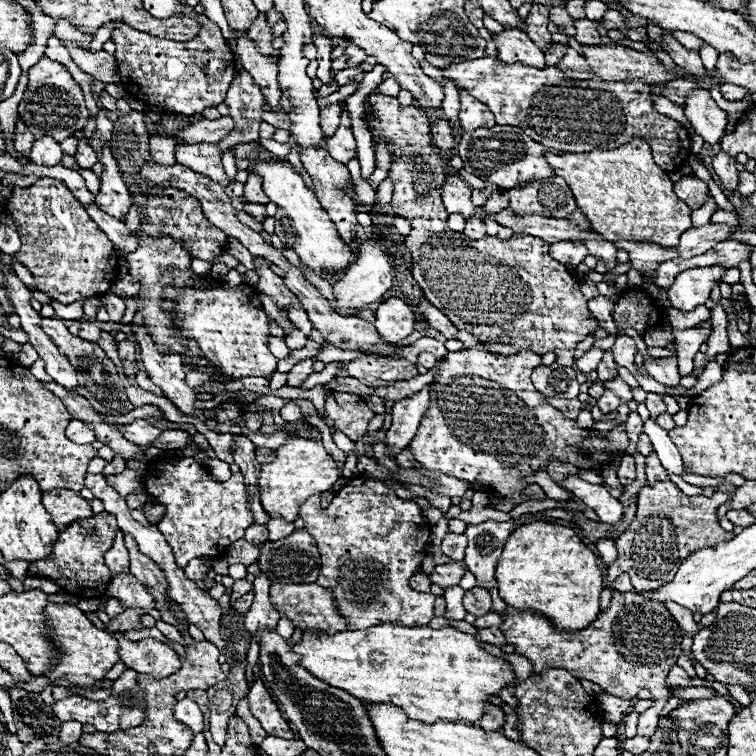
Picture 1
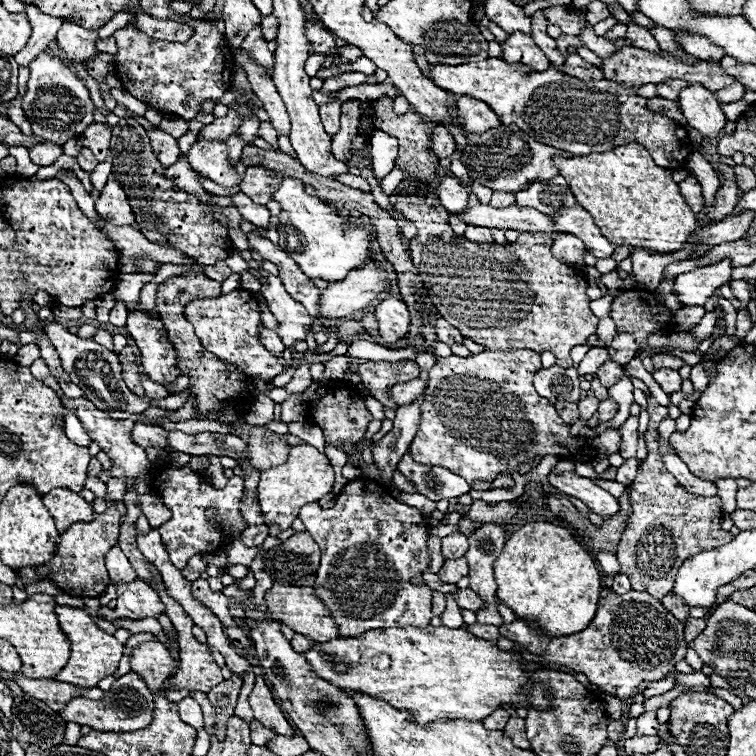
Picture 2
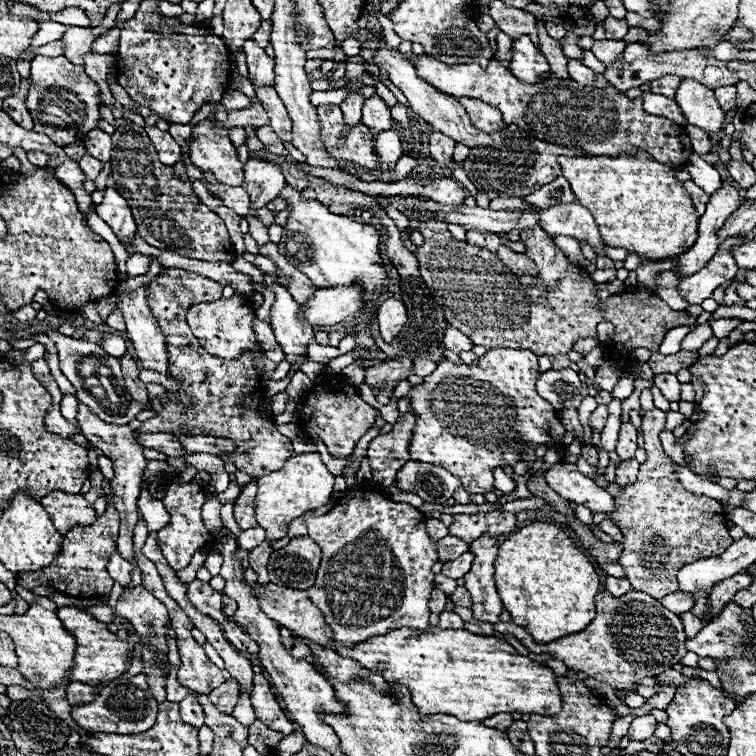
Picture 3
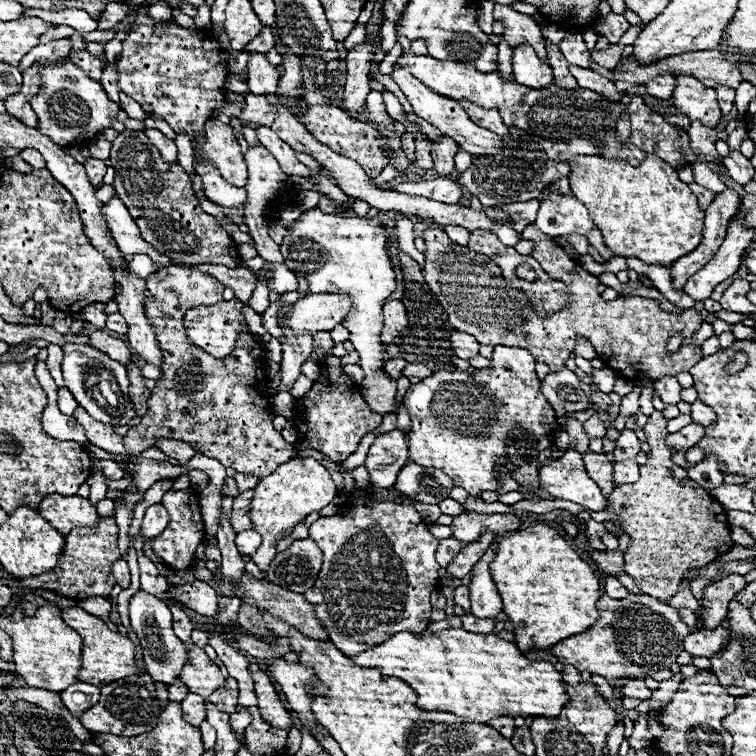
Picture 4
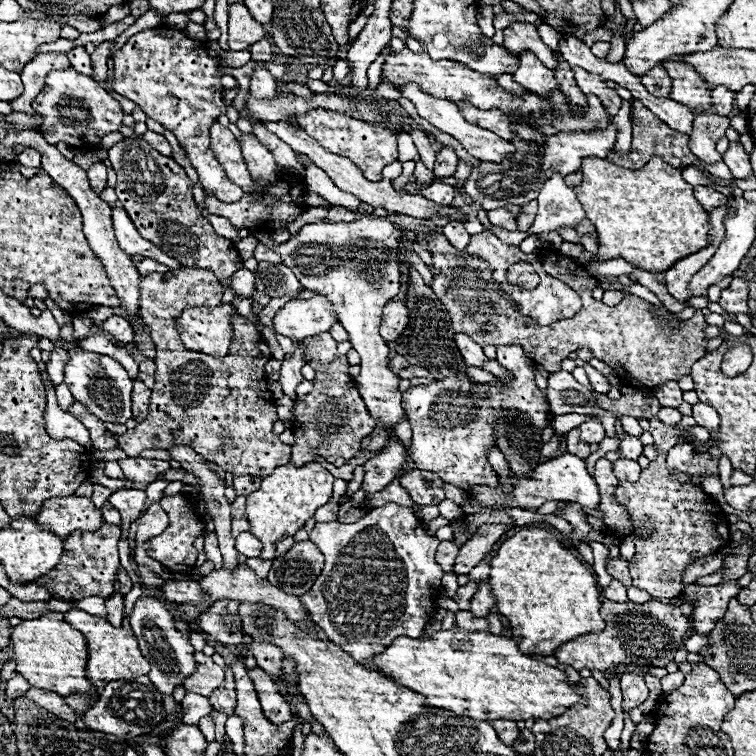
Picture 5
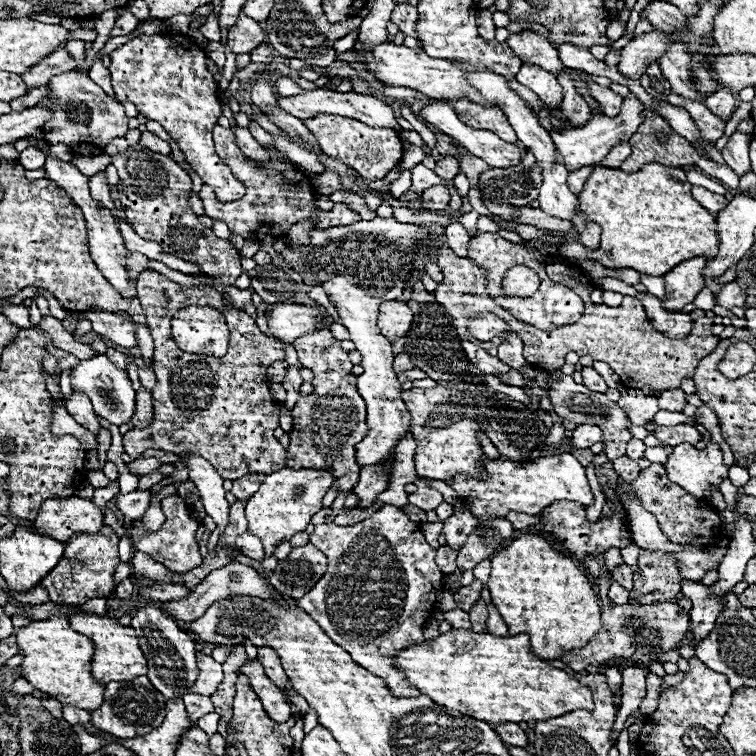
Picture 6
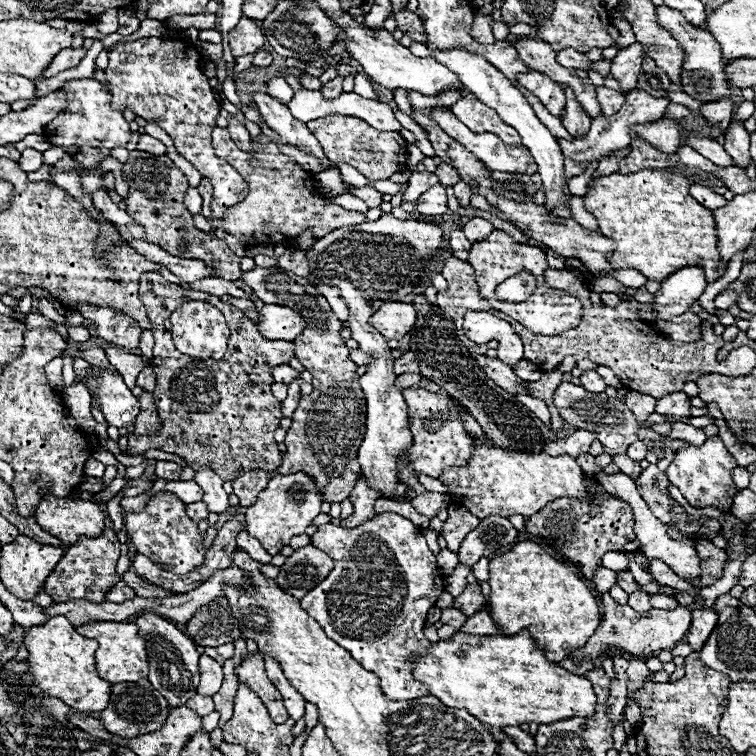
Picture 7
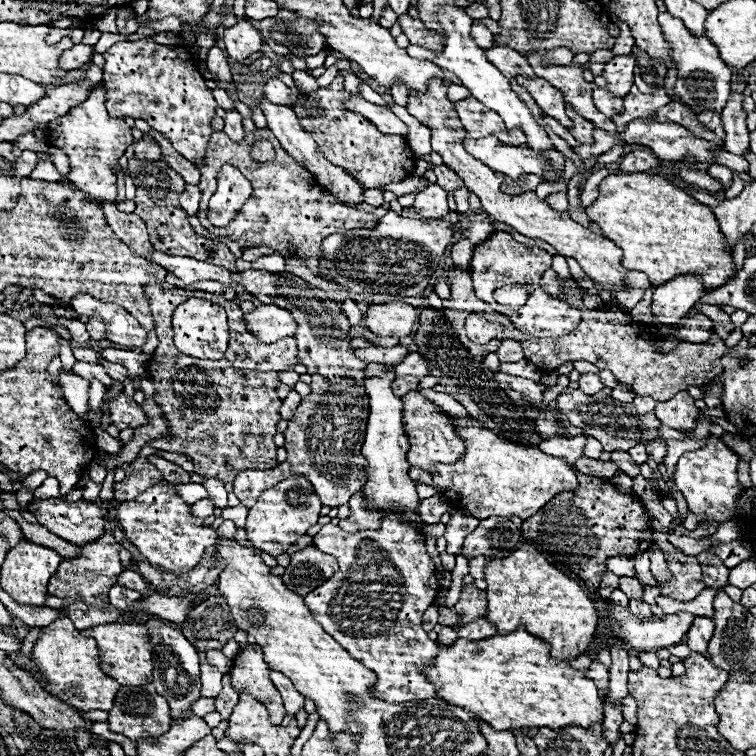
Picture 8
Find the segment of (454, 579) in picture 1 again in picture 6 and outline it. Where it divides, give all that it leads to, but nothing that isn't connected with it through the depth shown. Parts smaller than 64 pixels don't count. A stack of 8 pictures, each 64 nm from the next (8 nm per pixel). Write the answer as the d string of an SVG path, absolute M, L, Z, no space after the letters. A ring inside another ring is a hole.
M490 518L480 522L458 552L458 560L456 560L458 568L472 570L478 562L502 550L506 542L512 538L512 534L514 528L506 518Z

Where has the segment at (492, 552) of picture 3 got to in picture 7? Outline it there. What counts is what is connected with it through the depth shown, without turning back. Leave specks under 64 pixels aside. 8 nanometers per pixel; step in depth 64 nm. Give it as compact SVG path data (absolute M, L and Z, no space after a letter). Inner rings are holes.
M484 608L478 614L474 614L472 618L468 618L466 624L460 628L460 632L474 634L474 636L494 636L494 634L498 634L498 628Z

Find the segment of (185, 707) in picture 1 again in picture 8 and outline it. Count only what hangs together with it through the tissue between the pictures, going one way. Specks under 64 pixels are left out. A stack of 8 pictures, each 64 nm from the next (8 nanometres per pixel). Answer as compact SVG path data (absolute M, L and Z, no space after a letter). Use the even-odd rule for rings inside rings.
M200 698L200 700L196 700L196 704L192 706L192 712L194 712L196 716L206 716L206 714L210 714L210 712L214 712L214 710L216 710L214 698Z

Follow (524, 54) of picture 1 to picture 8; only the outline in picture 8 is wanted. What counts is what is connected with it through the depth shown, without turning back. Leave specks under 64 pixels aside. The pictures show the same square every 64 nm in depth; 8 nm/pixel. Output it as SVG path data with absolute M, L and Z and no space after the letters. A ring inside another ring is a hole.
M518 76L516 80L520 86L524 86L528 90L528 94L536 100L536 104L544 110L546 116L556 118L564 128L572 128L572 120L566 114L566 104L564 104L560 90L552 88L544 78Z

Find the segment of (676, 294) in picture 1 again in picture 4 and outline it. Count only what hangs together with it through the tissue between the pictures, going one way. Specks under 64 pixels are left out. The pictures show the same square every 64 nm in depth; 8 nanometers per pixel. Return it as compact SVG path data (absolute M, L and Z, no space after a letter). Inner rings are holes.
M734 216L728 222L726 240L722 242L714 258L686 282L684 292L692 296L694 300L706 300L710 292L714 290L714 286L718 286L732 274L736 274L740 266L740 258L744 250L752 244L752 238L754 238L754 230L744 226L742 218L744 216Z

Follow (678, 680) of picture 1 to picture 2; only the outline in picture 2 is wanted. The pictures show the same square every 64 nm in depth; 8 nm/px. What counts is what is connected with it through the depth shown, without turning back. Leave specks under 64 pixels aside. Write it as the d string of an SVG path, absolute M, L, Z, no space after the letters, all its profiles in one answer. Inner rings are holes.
M664 678L664 680L656 682L656 684L650 684L650 688L644 690L644 698L652 698L652 696L658 696L658 694L664 694L664 692L668 692L672 688L674 688L674 682L670 678Z

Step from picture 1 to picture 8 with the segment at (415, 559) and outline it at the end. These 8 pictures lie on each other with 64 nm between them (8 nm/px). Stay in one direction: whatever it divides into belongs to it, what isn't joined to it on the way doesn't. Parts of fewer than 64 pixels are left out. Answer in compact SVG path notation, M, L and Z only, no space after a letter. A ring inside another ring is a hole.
M394 514L382 520L380 530L362 530L362 532L344 532L334 524L322 526L314 536L314 546L322 552L328 552L338 558L340 570L336 576L326 580L322 586L314 588L304 596L306 606L312 610L312 616L322 624L322 628L342 644L356 660L366 668L376 672L376 682L372 694L384 702L418 702L436 696L436 686L424 676L424 672L434 664L438 656L438 644L422 630L422 614L432 606L436 594L440 592L438 576L434 564L426 554L424 536L414 532L410 524L398 520Z

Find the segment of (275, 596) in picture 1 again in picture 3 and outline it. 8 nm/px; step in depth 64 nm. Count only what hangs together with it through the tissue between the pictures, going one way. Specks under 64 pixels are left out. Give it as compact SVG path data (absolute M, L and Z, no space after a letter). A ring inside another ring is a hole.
M252 584L252 594L256 596L258 604L262 606L262 610L268 614L268 618L276 620L280 626L286 626L288 630L292 630L294 634L300 634L302 638L308 638L312 642L318 642L318 644L328 644L332 640L332 630L330 626L324 622L322 618L322 612L308 600L308 594L306 590L292 590L292 588L282 588L282 586L276 586L276 584L266 584L266 586L260 586L260 584Z

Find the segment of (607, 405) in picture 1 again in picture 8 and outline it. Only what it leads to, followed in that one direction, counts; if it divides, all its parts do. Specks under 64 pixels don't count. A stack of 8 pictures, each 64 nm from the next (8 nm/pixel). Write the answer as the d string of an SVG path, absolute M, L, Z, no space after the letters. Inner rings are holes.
M556 436L556 438L550 438L546 442L540 442L538 448L548 456L562 458L568 464L574 464L582 456L584 442L586 442L586 436L574 436L574 438L558 438Z

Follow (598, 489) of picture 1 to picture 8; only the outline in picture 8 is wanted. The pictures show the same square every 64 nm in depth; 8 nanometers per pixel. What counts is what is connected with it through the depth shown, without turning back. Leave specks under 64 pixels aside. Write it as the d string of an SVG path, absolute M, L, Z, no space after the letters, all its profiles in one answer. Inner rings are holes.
M456 418L454 428L456 434L464 440L466 452L454 464L436 464L432 480L442 496L450 500L462 500L463 507L478 520L490 516L508 518L514 514L526 520L536 514L558 492L574 490L578 486L576 468L566 464L564 460L546 456L534 446L524 446L500 438L474 418Z

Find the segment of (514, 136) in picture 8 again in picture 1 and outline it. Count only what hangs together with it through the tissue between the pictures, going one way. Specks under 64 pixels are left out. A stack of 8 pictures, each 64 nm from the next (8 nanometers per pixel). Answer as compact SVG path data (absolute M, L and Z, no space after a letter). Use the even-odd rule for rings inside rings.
M460 90L460 122L462 122L464 132L474 132L478 128L496 126L494 114L488 110L488 106L478 102L478 100L474 100L464 90Z

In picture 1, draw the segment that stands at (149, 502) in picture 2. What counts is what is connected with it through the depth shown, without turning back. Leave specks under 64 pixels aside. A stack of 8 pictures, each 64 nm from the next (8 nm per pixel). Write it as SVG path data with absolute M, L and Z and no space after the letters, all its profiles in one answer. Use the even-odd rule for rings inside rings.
M146 500L146 504L142 506L142 510L144 510L146 518L148 518L152 524L158 524L158 522L164 518L164 514L166 514L164 506L158 504L156 500Z

